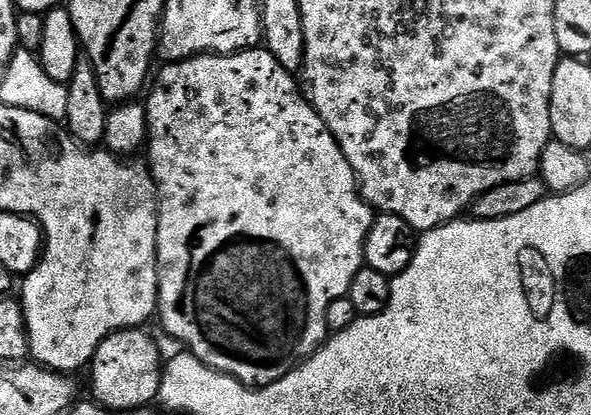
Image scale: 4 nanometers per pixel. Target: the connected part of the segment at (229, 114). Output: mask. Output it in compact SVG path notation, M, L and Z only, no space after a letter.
M264 46L247 48L243 52L232 52L229 56L198 54L192 56L190 60L180 60L178 64L165 64L162 69L162 72L157 76L157 81L155 81L156 76L152 81L152 84L154 83L153 93L150 94L149 100L144 101L145 118L149 127L147 135L149 160L147 159L147 167L153 186L157 189L157 312L159 313L159 320L161 316L161 324L165 327L166 334L174 336L181 343L181 346L184 346L201 364L207 365L208 368L214 368L216 372L222 372L231 378L235 378L247 388L265 388L268 384L279 382L279 378L286 376L302 360L308 360L325 343L327 339L325 331L327 306L331 306L331 302L349 295L349 287L355 278L355 274L359 274L359 270L365 264L365 239L373 225L375 212L361 199L357 175L353 173L351 162L347 162L339 142L333 137L331 130L325 127L323 118L319 118L319 114L305 99L294 73L287 71L283 66L279 66L279 62L270 54L268 48Z

